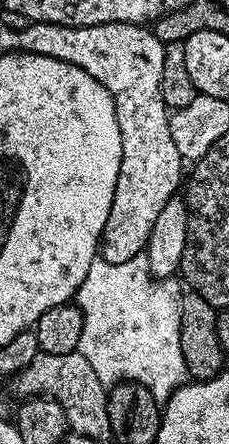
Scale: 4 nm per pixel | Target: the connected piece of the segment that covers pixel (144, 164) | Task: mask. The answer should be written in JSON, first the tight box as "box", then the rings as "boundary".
{"box":[22,20,182,263],"boundary":[[[114,20],[108,24],[82,25],[80,28],[54,24],[41,28],[29,26],[22,32],[25,45],[35,45],[32,43],[40,36],[45,44],[42,48],[45,56],[79,64],[102,82],[116,99],[124,161],[102,237],[102,256],[112,263],[124,263],[147,249],[154,222],[158,222],[166,202],[174,199],[180,188],[182,157],[170,134],[170,110],[164,104],[160,89],[165,41],[159,40],[148,28],[151,27],[140,22]]]}

